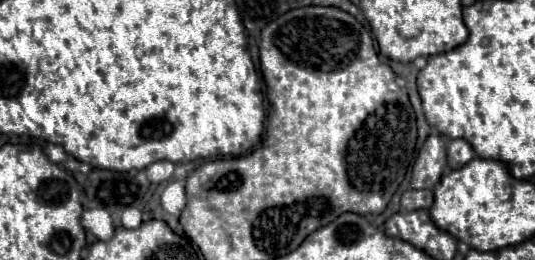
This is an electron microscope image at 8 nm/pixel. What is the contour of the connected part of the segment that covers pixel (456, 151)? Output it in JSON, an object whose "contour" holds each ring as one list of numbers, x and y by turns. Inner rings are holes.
{"contour":[[455,139,455,141,449,143,447,161,449,161,449,167,451,167,451,169,463,167,463,165,469,163,473,157,475,157,475,153,473,153,471,145,469,145,465,139]]}

